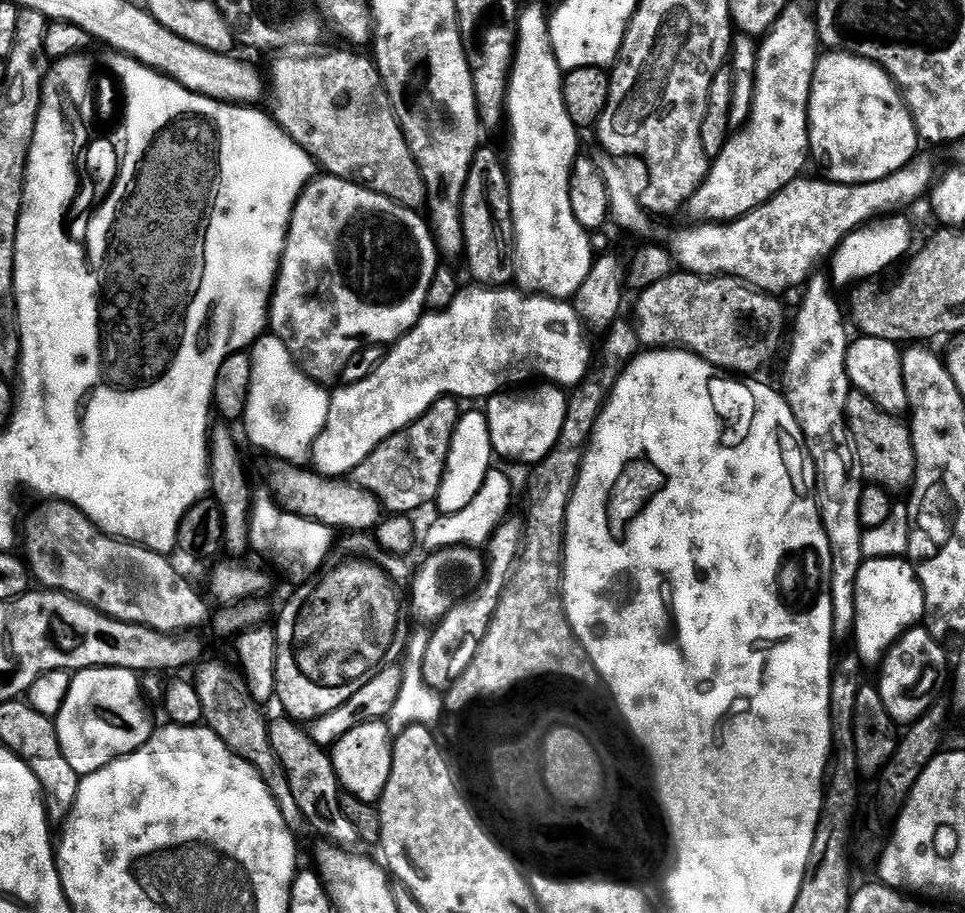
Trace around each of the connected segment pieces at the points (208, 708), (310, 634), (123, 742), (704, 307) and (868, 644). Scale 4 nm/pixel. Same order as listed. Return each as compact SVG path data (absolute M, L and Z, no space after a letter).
M206 660L195 669L197 672L196 676L194 675L198 698L202 701L203 723L210 730L214 730L214 734L218 734L218 738L222 738L222 742L226 742L226 746L230 746L234 754L238 754L256 767L270 794L278 802L278 810L282 810L286 826L292 833L300 834L300 831L305 831L306 821L302 810L298 810L298 801L294 799L294 793L290 790L290 782L286 778L284 767L280 765L270 746L269 721L264 720L263 714L260 713L261 705L248 693L243 675L237 671L231 672L226 665L219 664L216 660Z
M360 560L330 568L319 578L301 583L281 610L280 621L274 624L278 642L275 699L280 700L288 711L285 713L297 722L311 722L330 714L330 710L338 710L350 694L358 694L365 680L389 659L388 651L400 628L400 592L390 573Z
M125 668L79 669L72 676L60 712L54 717L60 753L66 758L68 772L77 772L77 777L83 778L94 770L102 770L102 766L119 756L141 748L154 731L147 706L137 673Z
M676 270L672 275L662 278L662 282L654 282L654 286L643 289L639 296L634 323L638 338L645 349L682 348L710 361L717 370L748 378L751 372L760 372L767 364L774 363L780 347L781 352L785 347L790 316L789 313L788 316L784 313L783 306L776 301L779 299L734 276L707 277L696 272Z
M878 558L865 560L854 581L856 596L856 648L865 665L879 665L885 652L908 631L917 627L924 616L924 587L916 577L916 569L907 559Z

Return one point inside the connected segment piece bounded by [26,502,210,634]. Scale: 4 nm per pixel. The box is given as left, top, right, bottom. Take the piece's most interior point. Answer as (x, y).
(66, 551)

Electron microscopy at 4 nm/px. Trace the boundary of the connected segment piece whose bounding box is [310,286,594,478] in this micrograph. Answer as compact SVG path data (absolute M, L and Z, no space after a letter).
M471 286L465 287L454 298L454 302L450 302L448 308L429 311L420 317L415 326L407 332L402 339L396 341L385 351L384 361L374 369L366 378L362 378L353 384L346 384L337 387L330 396L330 414L326 414L326 426L322 426L322 430L318 434L318 438L312 447L312 455L310 464L315 471L320 472L323 476L339 476L347 477L349 474L355 473L359 469L362 462L366 462L366 458L370 458L370 454L374 454L374 450L382 442L386 442L386 438L390 438L394 433L400 432L406 426L410 426L413 420L422 418L422 414L426 414L426 410L430 410L430 406L434 406L434 402L438 402L440 396L455 396L461 401L480 400L496 395L508 386L520 386L528 380L532 375L540 376L541 381L549 384L555 384L565 390L571 390L580 385L588 377L590 369L594 364L594 348L592 352L592 344L588 341L589 329L586 327L584 320L581 319L576 309L575 303L569 302L564 298L557 298L547 294L529 294L516 286Z

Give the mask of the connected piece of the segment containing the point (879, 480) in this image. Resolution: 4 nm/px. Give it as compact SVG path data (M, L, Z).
M855 390L848 396L844 419L848 422L848 435L852 437L854 460L858 465L859 475L869 485L887 489L892 494L903 488L907 489L916 475L911 427L905 421L903 424L899 415L884 412L876 407L872 399Z

